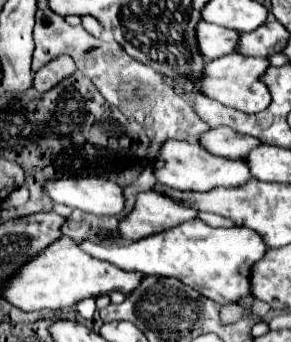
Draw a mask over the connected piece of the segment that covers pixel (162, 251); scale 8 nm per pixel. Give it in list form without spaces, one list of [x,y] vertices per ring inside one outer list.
[[[199,219],[183,221],[177,227],[143,237],[139,241],[125,243],[123,247],[95,245],[91,241],[83,241],[79,247],[91,257],[107,261],[123,271],[137,271],[143,275],[159,275],[159,277],[175,277],[183,281],[185,285],[197,289],[201,295],[221,305],[233,303],[239,297],[249,295],[251,265],[259,261],[263,253],[267,251],[267,245],[259,237],[259,233],[247,227],[213,229]]]

